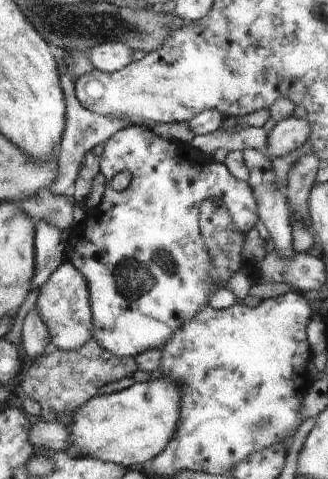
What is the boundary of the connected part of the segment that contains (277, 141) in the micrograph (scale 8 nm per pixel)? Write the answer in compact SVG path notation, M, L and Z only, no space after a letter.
M294 116L287 117L276 123L267 134L268 157L284 157L309 141L312 126L307 119Z

